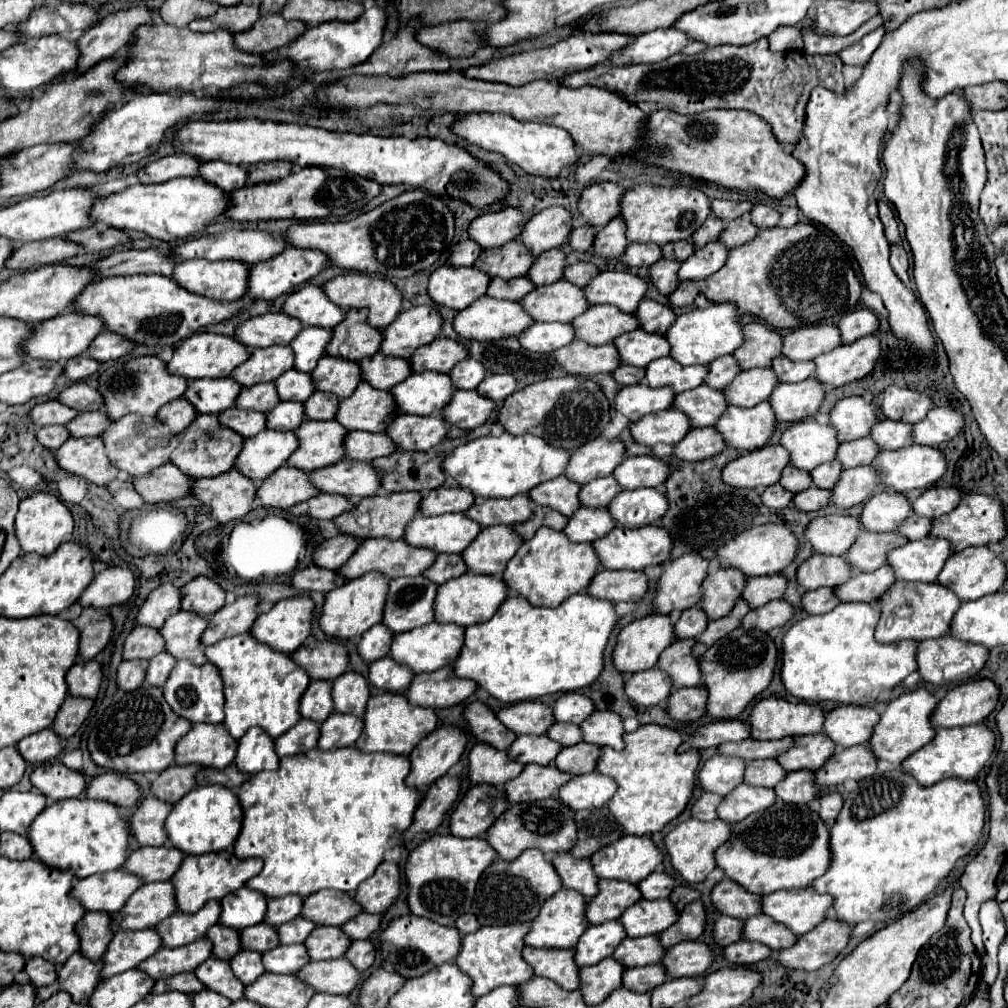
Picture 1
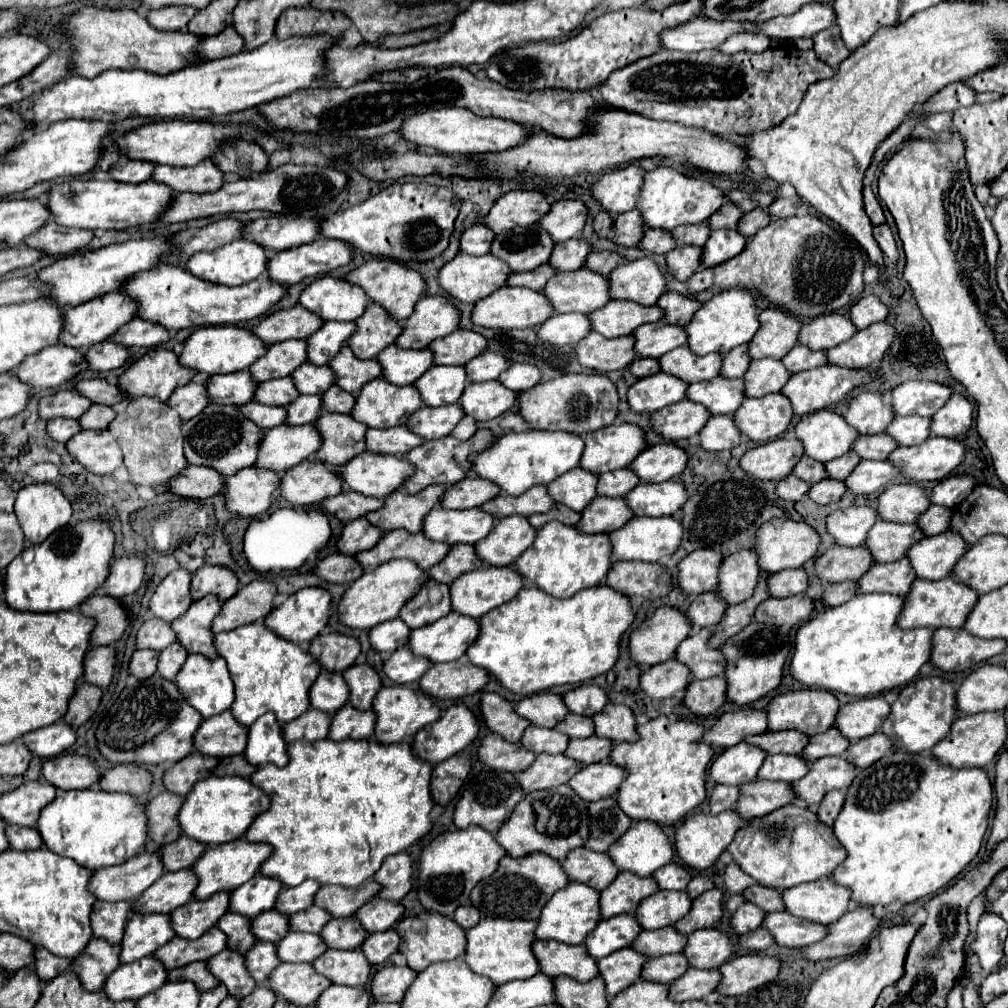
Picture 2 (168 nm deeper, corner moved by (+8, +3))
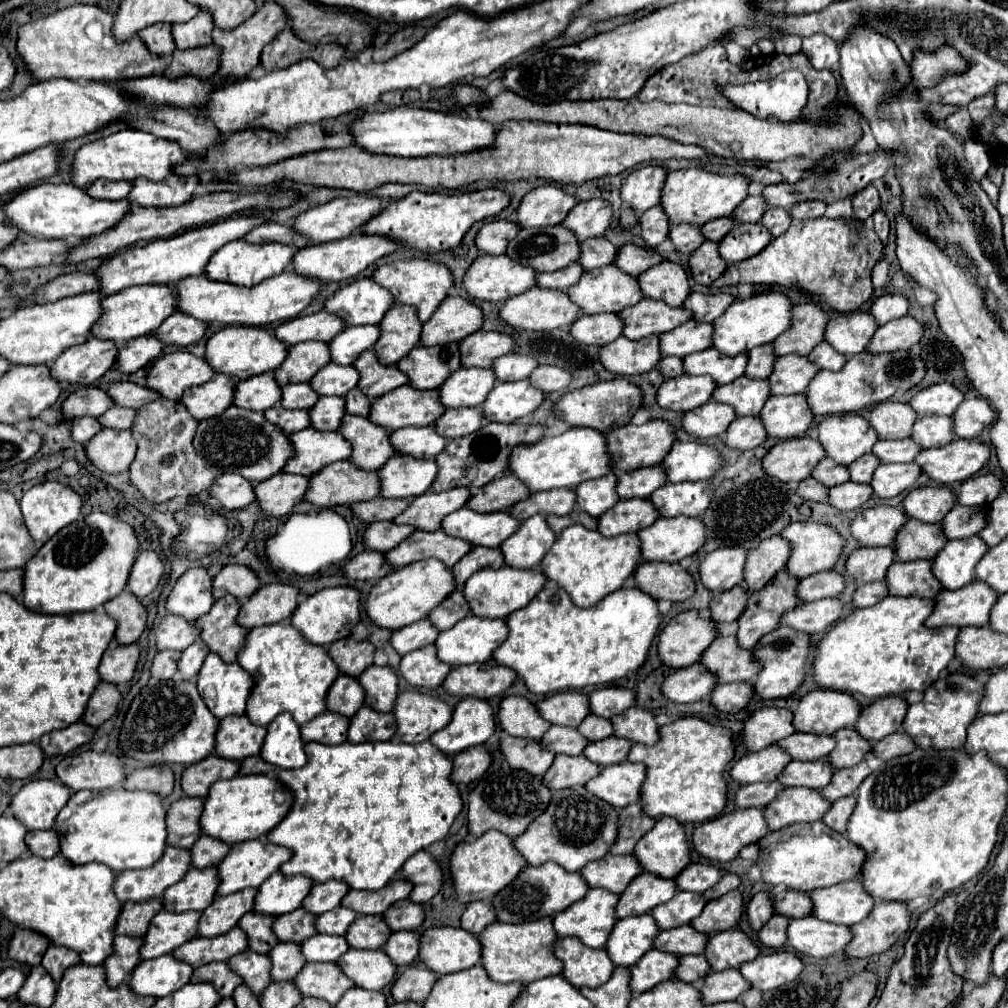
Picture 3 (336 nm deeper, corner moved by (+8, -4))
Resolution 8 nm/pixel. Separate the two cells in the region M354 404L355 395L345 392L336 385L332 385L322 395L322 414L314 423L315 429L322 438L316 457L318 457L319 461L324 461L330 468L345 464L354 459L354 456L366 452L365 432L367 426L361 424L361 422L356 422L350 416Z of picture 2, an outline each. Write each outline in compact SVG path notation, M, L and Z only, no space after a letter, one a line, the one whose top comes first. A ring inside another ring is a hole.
M332 385L322 395L322 411L348 414L354 408L355 395Z
M322 411L314 425L322 438L316 457L330 468L345 464L354 456L366 452L367 426L353 420L350 413Z

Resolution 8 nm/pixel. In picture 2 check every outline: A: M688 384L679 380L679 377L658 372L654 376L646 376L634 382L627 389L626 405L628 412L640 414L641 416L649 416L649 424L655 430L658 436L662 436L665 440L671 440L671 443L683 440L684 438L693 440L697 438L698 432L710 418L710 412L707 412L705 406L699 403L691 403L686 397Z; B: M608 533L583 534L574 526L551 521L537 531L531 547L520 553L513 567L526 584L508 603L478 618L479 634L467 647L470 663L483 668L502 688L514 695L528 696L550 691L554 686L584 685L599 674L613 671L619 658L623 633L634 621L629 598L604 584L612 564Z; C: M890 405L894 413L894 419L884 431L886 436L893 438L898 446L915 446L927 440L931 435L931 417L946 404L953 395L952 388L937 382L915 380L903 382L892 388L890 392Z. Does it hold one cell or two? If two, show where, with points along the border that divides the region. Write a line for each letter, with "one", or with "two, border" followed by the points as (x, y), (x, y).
A: two, border (685, 398), (652, 411), (648, 415)
B: two, border (602, 582), (579, 589), (572, 595), (563, 598), (553, 597), (538, 587), (526, 585)
C: two, border (894, 417), (910, 414), (930, 417)

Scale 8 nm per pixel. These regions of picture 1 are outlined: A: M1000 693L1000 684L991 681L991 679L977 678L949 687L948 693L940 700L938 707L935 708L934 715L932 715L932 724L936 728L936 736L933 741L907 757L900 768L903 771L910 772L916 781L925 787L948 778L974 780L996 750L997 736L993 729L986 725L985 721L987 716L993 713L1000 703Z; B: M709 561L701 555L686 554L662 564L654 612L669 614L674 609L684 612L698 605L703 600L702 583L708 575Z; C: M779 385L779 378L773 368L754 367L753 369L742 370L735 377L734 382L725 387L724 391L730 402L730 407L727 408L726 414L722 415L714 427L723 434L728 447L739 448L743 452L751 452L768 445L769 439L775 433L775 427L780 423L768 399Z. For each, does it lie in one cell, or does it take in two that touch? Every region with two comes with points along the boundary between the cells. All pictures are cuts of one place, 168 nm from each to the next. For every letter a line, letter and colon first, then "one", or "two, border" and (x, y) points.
A: two, border (984, 722), (960, 726), (936, 728)
B: one
C: two, border (767, 400), (762, 400), (752, 406), (730, 405)

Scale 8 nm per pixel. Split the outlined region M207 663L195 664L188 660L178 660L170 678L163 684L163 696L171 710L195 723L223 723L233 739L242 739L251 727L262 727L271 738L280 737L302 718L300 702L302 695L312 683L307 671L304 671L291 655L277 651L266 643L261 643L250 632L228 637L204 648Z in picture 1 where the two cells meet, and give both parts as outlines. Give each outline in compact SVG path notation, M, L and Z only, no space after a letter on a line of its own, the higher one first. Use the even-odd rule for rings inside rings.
M250 632L206 646L204 653L221 672L226 694L222 723L233 739L242 739L249 728L258 726L277 738L302 718L300 702L312 679L291 655L261 643Z
M178 660L170 678L162 686L163 696L169 703L171 710L195 723L221 723L225 719L224 682L217 665L208 661L202 665L188 660Z

